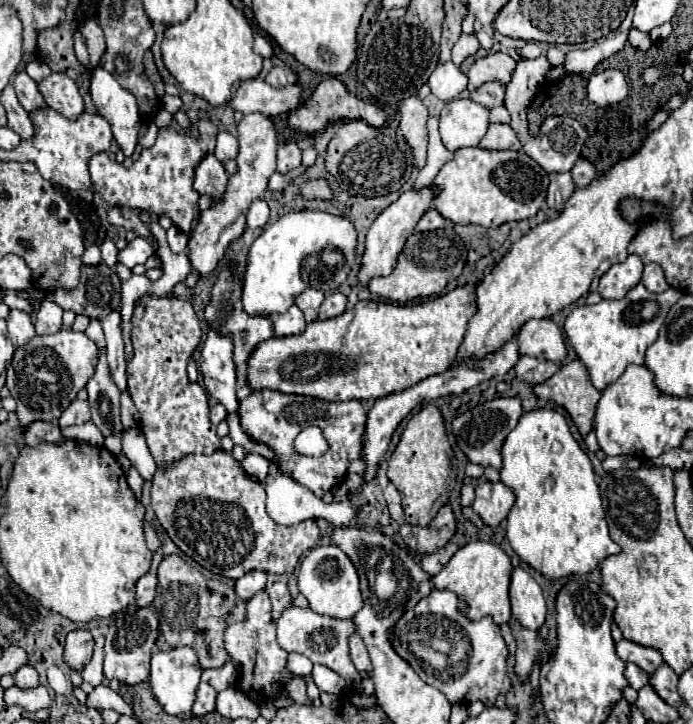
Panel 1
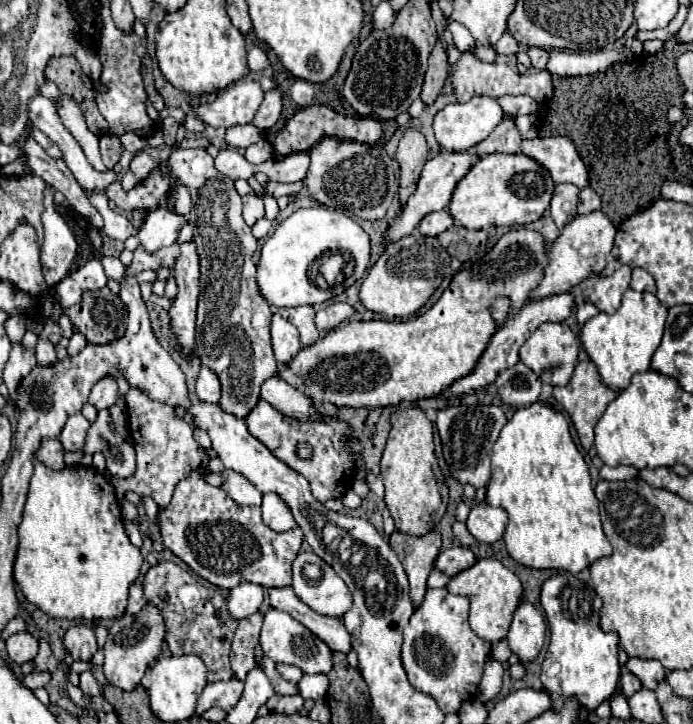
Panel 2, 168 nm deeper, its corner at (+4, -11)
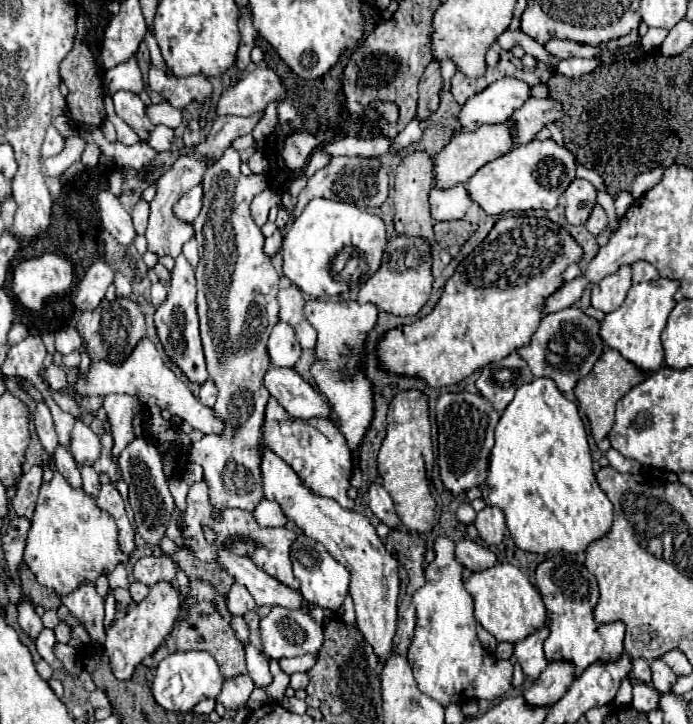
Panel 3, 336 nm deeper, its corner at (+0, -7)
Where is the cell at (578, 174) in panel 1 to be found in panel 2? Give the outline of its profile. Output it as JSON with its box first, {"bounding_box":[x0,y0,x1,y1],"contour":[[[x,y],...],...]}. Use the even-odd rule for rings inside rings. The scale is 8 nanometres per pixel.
{"bounding_box":[579,187,601,213],"contour":[[[585,187],[581,189],[579,193],[579,213],[591,213],[591,211],[599,211],[601,209],[601,199],[599,195],[591,189],[591,187]]]}

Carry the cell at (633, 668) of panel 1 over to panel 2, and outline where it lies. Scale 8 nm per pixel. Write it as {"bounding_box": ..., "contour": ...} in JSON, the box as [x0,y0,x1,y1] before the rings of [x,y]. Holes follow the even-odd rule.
{"bounding_box":[621,673,641,697],"contour":[[[623,673],[623,675],[621,675],[621,689],[623,689],[623,693],[625,693],[627,697],[631,697],[635,691],[641,689],[641,683],[639,683],[639,679],[637,679],[635,675]]]}

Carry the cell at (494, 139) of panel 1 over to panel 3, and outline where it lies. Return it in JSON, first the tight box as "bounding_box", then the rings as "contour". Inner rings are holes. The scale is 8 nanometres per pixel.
{"bounding_box":[511,99,561,143],"contour":[[[527,99],[517,111],[511,115],[511,135],[513,143],[529,143],[535,139],[535,133],[541,131],[547,123],[553,123],[561,117],[561,105],[557,101],[547,99]]]}

